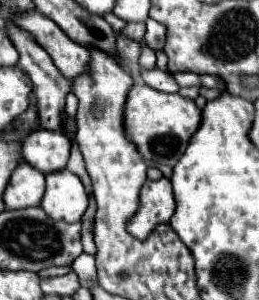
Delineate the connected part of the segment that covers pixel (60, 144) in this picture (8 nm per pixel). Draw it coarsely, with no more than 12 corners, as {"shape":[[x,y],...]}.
{"shape":[[38,128],[22,158],[44,174],[68,164],[70,140]]}

